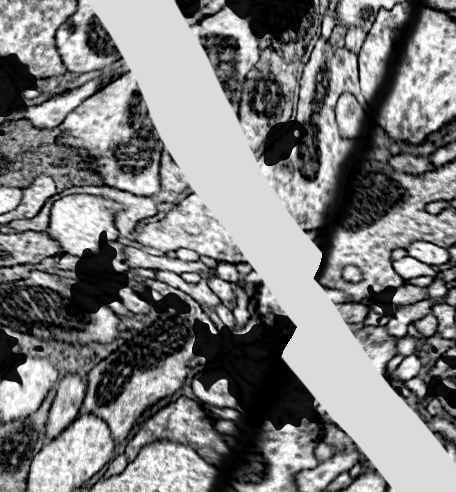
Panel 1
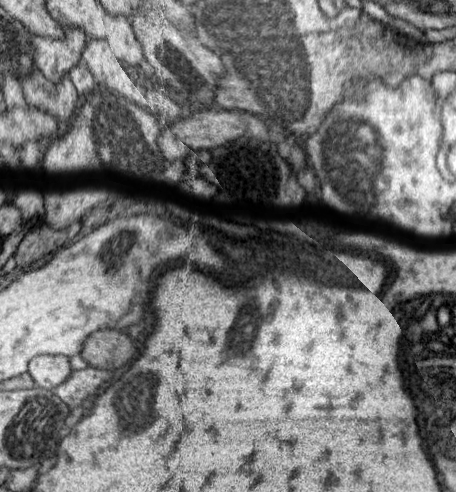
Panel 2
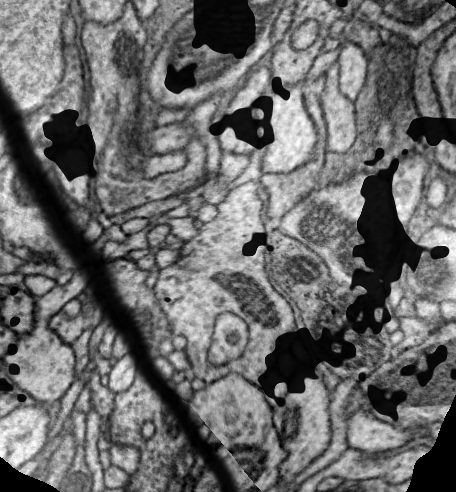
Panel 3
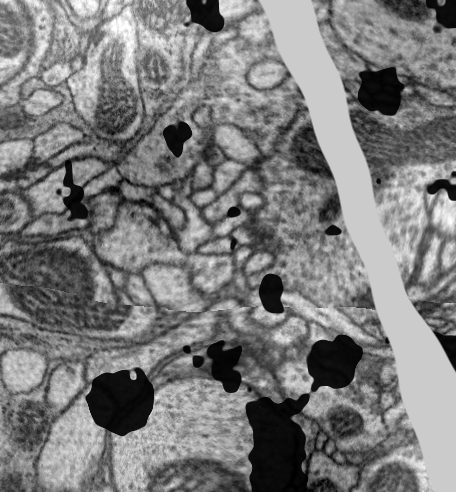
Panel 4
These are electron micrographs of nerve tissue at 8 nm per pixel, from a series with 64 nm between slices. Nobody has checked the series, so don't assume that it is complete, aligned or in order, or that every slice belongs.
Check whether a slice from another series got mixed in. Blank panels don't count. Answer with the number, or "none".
2

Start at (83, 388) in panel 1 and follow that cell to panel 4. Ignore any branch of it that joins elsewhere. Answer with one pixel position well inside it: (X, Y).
(70, 381)

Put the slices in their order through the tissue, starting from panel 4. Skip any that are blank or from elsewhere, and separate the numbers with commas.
4, 3, 1

